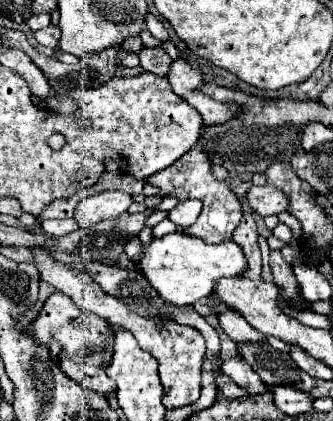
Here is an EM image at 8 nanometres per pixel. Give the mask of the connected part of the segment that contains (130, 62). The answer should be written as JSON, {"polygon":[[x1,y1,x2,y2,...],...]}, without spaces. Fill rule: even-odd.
{"polygon":[[116,44,114,48,120,52,120,62,122,62,124,66,128,66,128,68,134,68,134,66,138,66,138,64,140,64,138,56,136,56,134,52,130,52,130,50,124,50,124,48,122,48,122,44]]}

